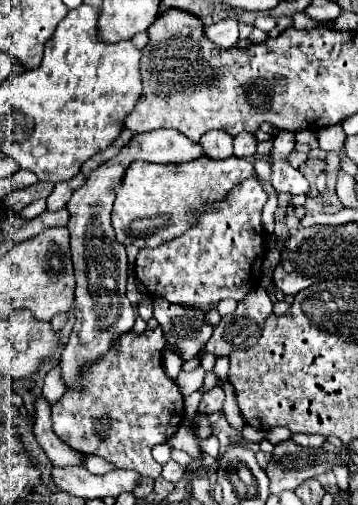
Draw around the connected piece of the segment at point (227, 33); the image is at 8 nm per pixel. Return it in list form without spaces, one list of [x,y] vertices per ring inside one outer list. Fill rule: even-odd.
[[[223,18],[207,28],[207,38],[219,48],[231,48],[239,40],[239,22],[235,18]]]

